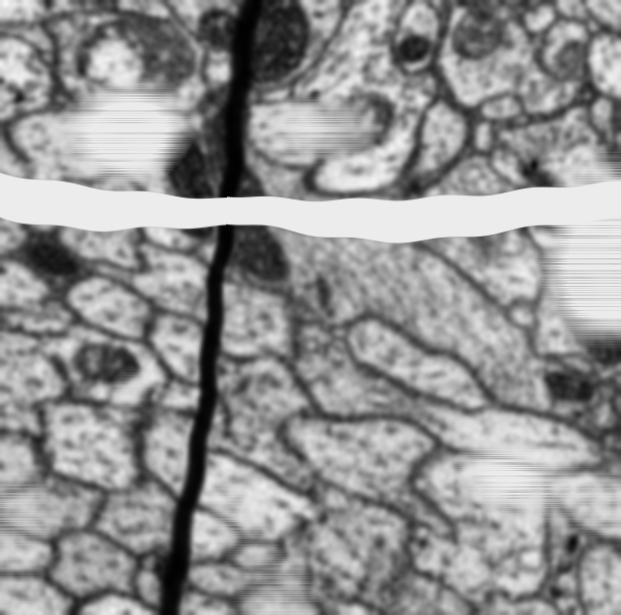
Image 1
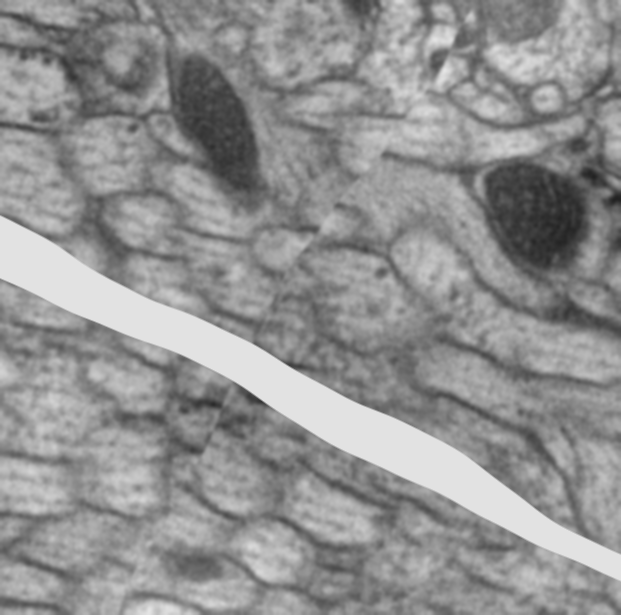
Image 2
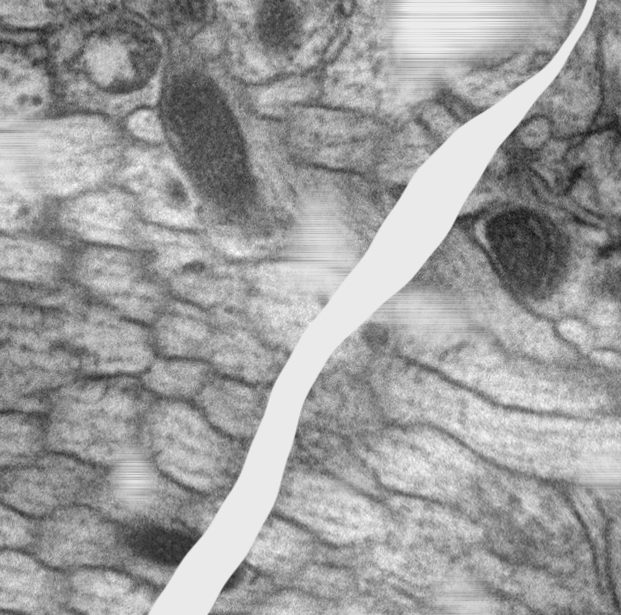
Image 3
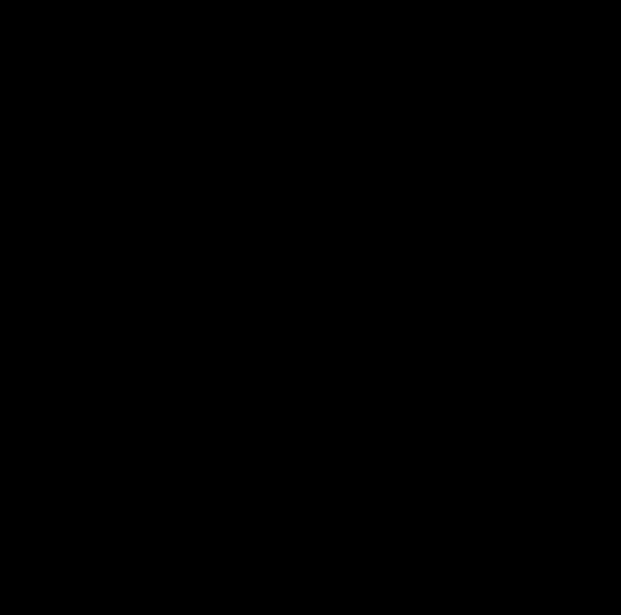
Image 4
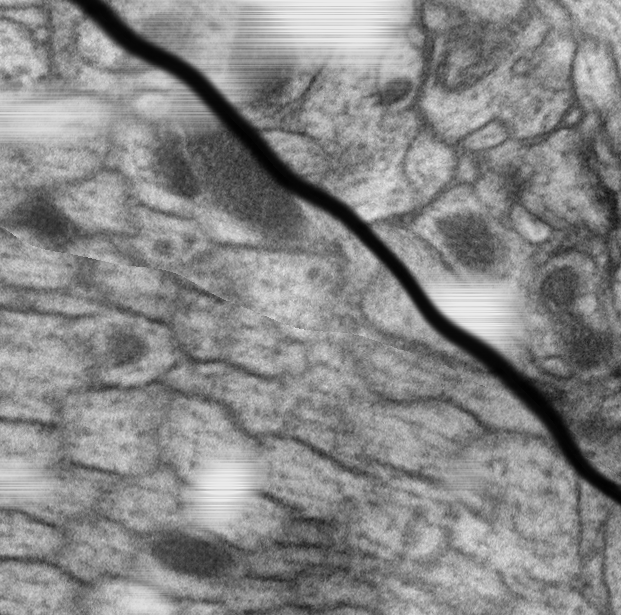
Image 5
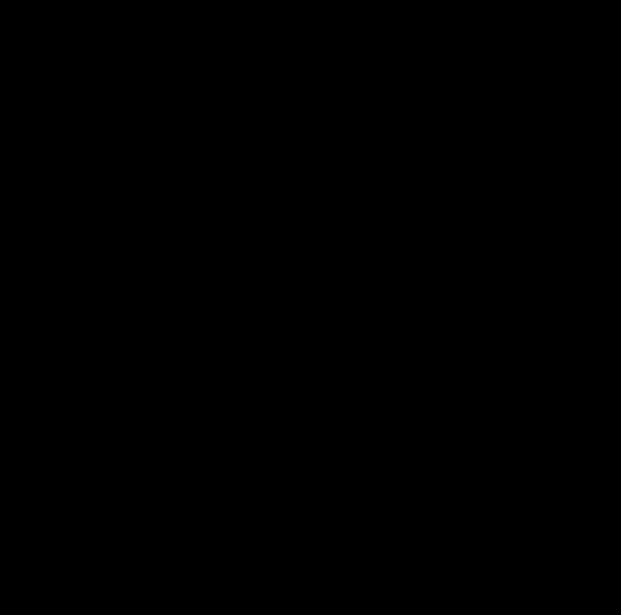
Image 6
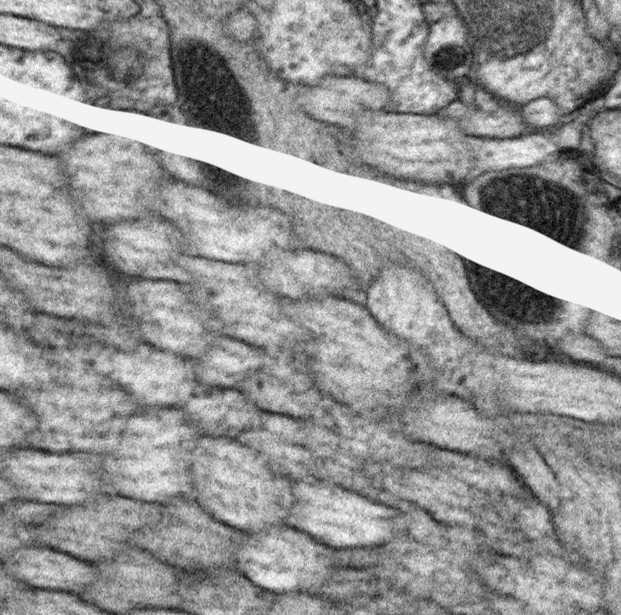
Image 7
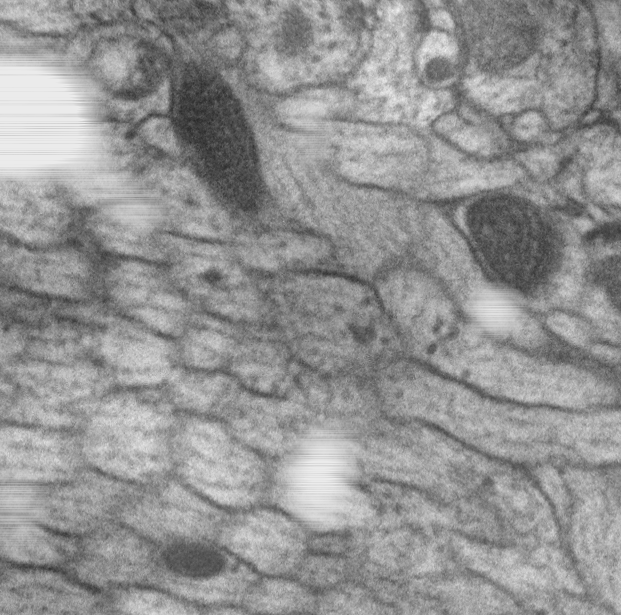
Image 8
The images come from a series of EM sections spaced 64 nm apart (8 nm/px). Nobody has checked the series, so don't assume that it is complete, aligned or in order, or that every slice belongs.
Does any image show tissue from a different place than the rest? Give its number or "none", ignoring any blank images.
none

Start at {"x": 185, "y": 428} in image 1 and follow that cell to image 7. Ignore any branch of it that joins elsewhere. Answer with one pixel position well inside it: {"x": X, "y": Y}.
{"x": 232, "y": 481}

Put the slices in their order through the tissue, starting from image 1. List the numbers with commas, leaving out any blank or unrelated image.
1, 5, 3, 8, 2, 7

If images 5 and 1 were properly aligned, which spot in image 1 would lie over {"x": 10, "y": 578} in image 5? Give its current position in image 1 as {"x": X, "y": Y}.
{"x": 11, "y": 595}

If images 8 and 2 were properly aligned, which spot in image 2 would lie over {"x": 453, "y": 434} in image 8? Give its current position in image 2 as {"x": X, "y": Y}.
{"x": 469, "y": 403}

